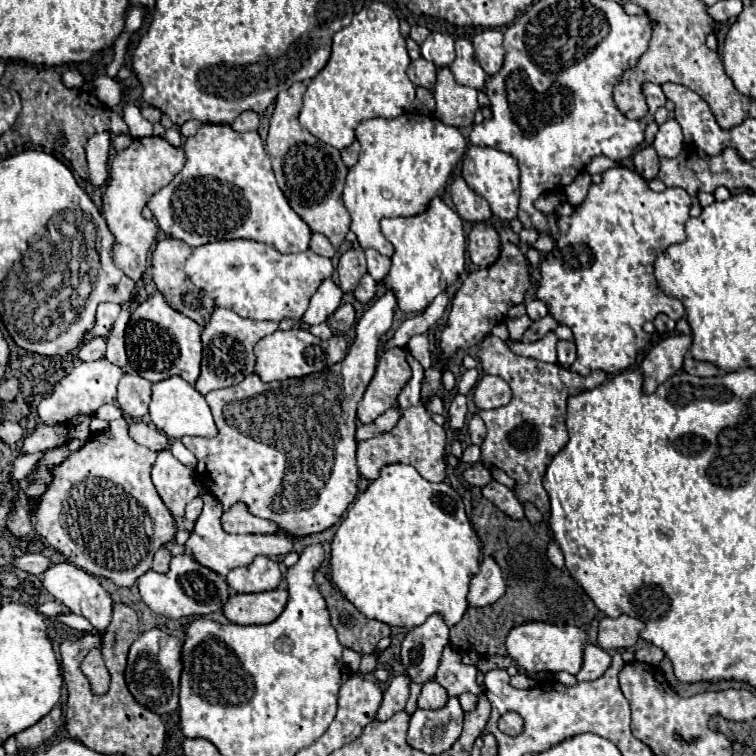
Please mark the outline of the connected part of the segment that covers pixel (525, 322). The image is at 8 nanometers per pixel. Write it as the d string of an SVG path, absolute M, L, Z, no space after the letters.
M526 314L520 316L520 318L516 318L516 320L506 320L506 326L510 330L510 338L512 340L520 340L522 334L530 328L530 324L532 324L532 320Z

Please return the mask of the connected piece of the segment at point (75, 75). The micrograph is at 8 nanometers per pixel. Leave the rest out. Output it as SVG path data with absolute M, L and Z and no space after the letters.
M70 68L61 74L61 79L65 86L76 89L80 89L85 80L81 73L75 68Z

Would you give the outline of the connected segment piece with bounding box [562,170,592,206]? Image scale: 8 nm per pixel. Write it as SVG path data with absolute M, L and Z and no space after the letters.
M580 172L578 174L578 178L568 186L568 188L564 188L564 192L562 192L562 198L566 200L566 202L570 202L572 206L580 206L580 202L586 198L586 194L588 194L588 188L590 188L590 184L592 184L592 176L590 176L590 172Z

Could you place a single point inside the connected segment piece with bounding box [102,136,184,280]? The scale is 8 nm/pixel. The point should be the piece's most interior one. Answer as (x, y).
(136, 174)

